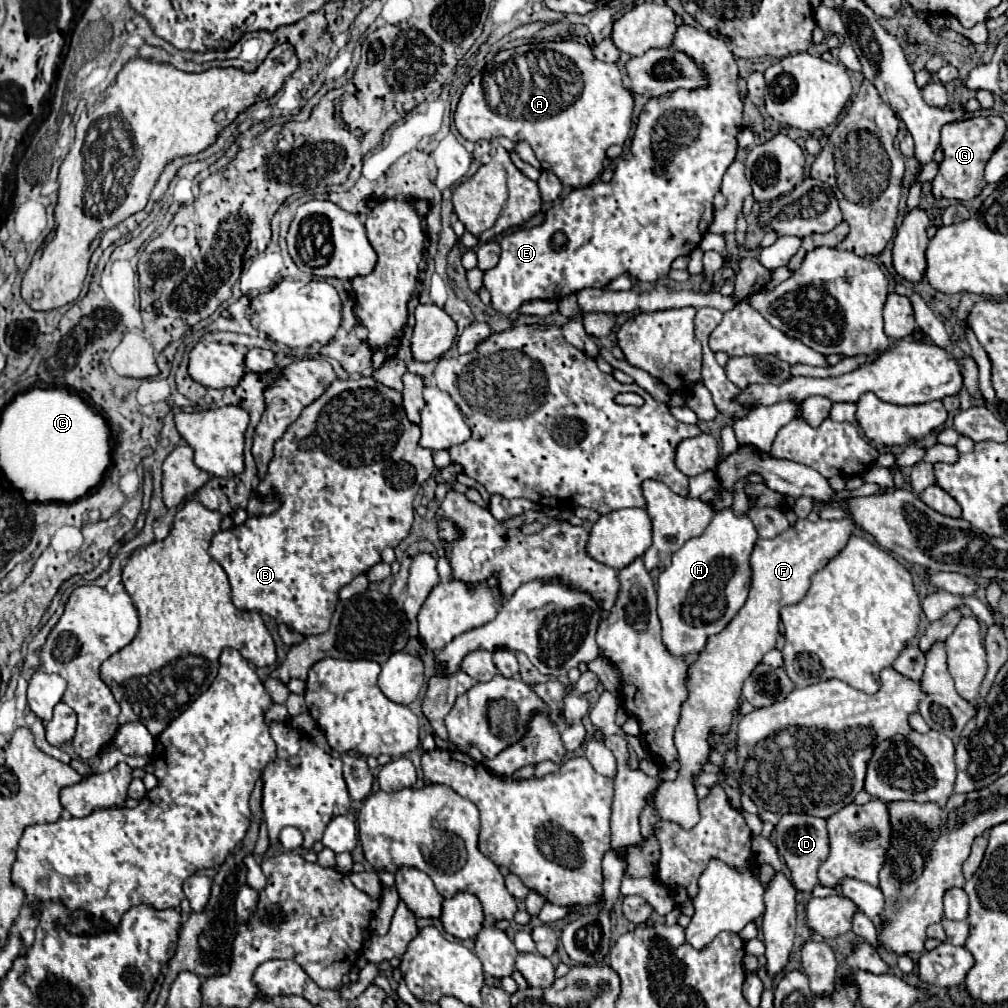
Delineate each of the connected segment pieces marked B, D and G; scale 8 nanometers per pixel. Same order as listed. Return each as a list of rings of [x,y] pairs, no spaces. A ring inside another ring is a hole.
[[[320,357],[318,359],[304,359],[304,361],[288,365],[284,369],[284,375],[272,387],[268,387],[264,391],[264,397],[266,397],[266,411],[264,411],[258,427],[256,427],[252,453],[254,453],[254,459],[256,459],[256,465],[258,465],[258,477],[264,475],[266,467],[268,467],[268,471],[260,479],[260,483],[254,487],[254,493],[260,495],[260,497],[268,497],[268,495],[276,497],[278,503],[280,503],[280,507],[272,515],[248,517],[242,525],[232,527],[228,531],[216,533],[214,539],[212,539],[212,545],[210,545],[208,553],[224,567],[224,571],[228,575],[228,581],[230,581],[230,587],[232,587],[232,601],[234,601],[234,605],[240,611],[258,611],[260,615],[268,615],[278,625],[286,625],[290,631],[300,633],[304,637],[308,637],[308,635],[320,635],[320,633],[328,631],[328,627],[330,627],[330,619],[332,619],[332,613],[336,609],[340,589],[344,585],[348,585],[354,577],[366,573],[372,565],[380,563],[382,561],[382,551],[388,549],[388,547],[396,547],[408,535],[408,531],[412,527],[412,521],[414,521],[412,501],[414,501],[420,485],[434,473],[436,465],[432,461],[432,451],[420,447],[420,443],[418,443],[418,439],[420,439],[420,427],[414,425],[414,423],[410,423],[406,419],[406,413],[404,413],[404,407],[402,407],[402,395],[398,391],[394,391],[394,389],[388,389],[386,385],[380,385],[380,381],[376,381],[372,377],[360,377],[360,379],[346,379],[346,381],[342,381],[342,379],[336,377],[336,373],[334,373],[334,369],[330,367],[328,361],[324,361]]]
[[[786,813],[780,817],[780,821],[776,823],[776,847],[778,853],[782,855],[784,863],[788,865],[790,873],[792,873],[792,881],[794,887],[798,891],[810,893],[814,885],[818,885],[818,867],[822,865],[822,861],[828,857],[830,853],[830,845],[828,845],[828,829],[826,829],[826,819],[820,817],[812,817],[808,813]]]
[[[974,117],[974,119],[944,125],[942,143],[940,143],[944,151],[944,161],[940,163],[938,175],[932,181],[934,197],[946,197],[946,199],[956,199],[956,201],[966,201],[966,199],[976,197],[982,191],[986,161],[998,149],[1004,137],[1004,129],[1006,125],[1004,125],[1004,119],[1000,117]]]

